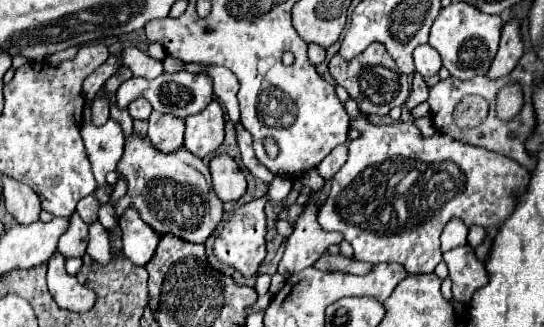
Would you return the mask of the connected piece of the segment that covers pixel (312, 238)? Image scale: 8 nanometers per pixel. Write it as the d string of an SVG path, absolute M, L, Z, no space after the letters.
M318 190L310 192L310 200L304 206L300 218L294 224L294 232L286 242L286 252L278 264L278 272L288 276L306 266L312 266L332 244L340 244L340 232L326 232L318 224Z

